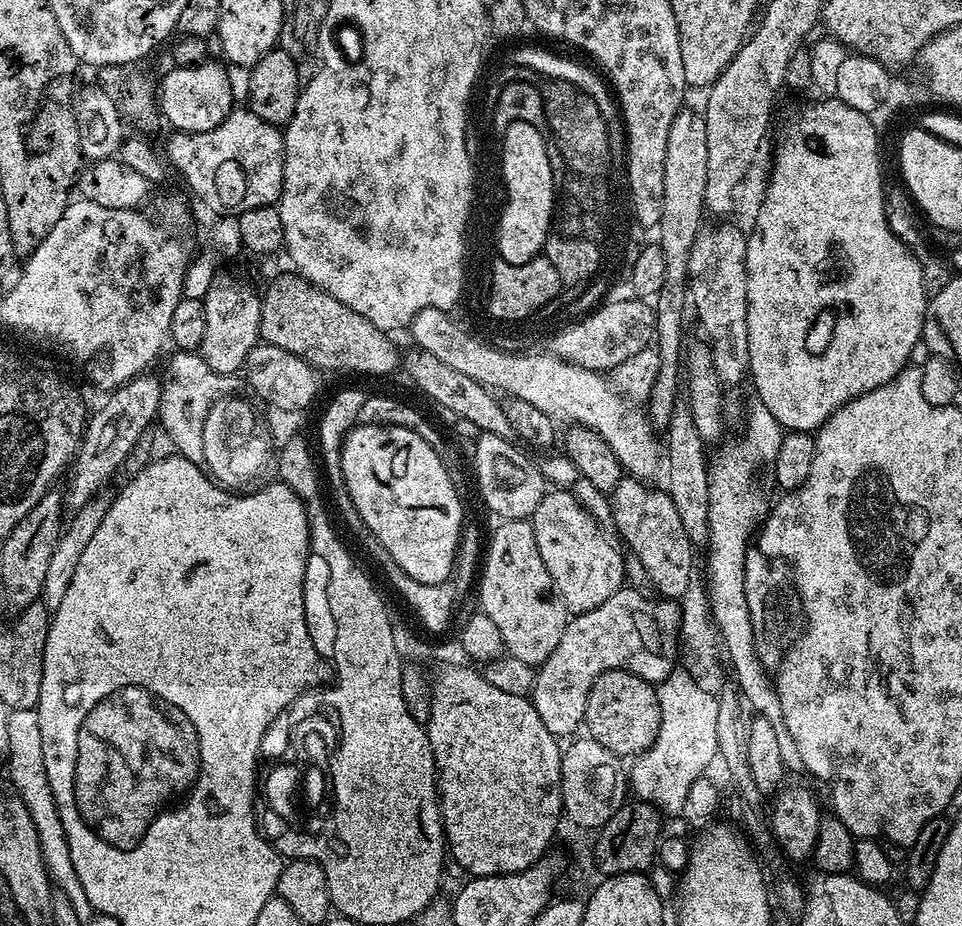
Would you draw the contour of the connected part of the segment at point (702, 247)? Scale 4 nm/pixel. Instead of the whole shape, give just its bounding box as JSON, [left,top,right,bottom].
[688,222,749,385]

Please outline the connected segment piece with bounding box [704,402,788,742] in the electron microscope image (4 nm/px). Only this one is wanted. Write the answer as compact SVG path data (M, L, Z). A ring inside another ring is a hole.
M753 402L748 408L748 425L744 428L744 440L738 441L737 444L725 443L719 449L721 452L716 457L714 455L711 457L708 474L709 540L706 545L708 561L704 564L704 572L708 575L706 585L709 610L720 635L731 679L739 688L743 703L749 709L752 707L751 711L755 715L770 721L776 736L784 742L788 740L788 730L782 718L782 702L770 677L769 669L758 662L758 654L754 650L754 626L750 626L750 610L746 606L744 585L744 563L746 554L750 550L748 539L751 536L753 539L754 529L762 516L760 500L752 493L752 487L756 484L756 471L759 470L760 464L767 465L778 454L781 437L782 429L774 414L770 414L770 410L766 410L764 404Z

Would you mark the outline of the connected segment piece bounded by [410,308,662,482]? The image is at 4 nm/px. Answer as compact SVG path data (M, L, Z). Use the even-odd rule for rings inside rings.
M427 308L419 312L410 325L412 340L416 343L413 345L419 351L434 354L434 358L446 362L446 366L474 378L474 382L483 384L489 390L495 390L497 393L509 392L507 394L509 397L538 406L538 410L550 414L550 418L561 425L589 428L594 430L594 434L602 434L602 438L606 438L606 446L610 446L610 450L614 450L618 462L624 467L624 471L629 477L648 482L659 468L661 471L662 440L661 437L660 440L656 437L657 429L649 420L647 411L639 403L629 400L605 373L572 364L569 360L564 360L551 351L540 353L540 350L532 350L527 354L504 352L500 347L493 346L491 343L489 343L490 345L483 344L478 337L471 336L464 328L459 328L450 317L448 312L437 308Z

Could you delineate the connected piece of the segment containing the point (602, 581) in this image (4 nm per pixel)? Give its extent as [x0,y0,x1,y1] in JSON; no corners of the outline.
[530,491,625,613]

